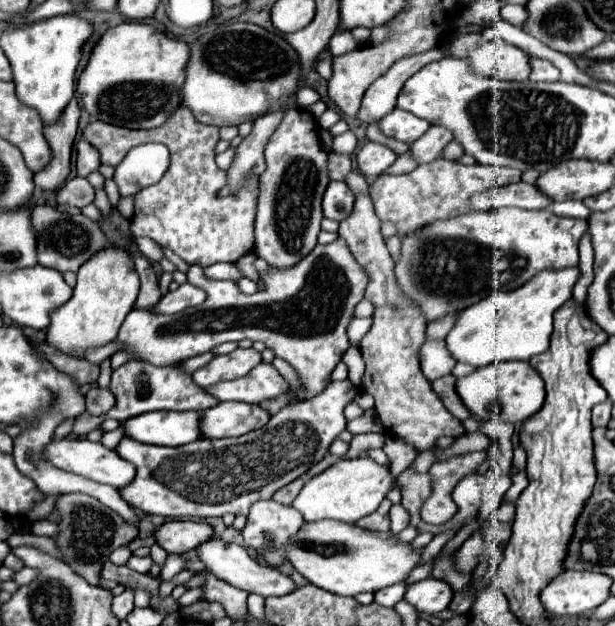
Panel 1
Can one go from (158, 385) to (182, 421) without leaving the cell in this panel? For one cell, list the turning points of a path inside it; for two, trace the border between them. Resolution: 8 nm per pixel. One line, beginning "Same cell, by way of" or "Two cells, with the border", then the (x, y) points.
Two cells, with the border (122, 423), (125, 422), (125, 420), (129, 420), (129, 418), (139, 416), (139, 414), (146, 414), (154, 411), (194, 410), (202, 413)

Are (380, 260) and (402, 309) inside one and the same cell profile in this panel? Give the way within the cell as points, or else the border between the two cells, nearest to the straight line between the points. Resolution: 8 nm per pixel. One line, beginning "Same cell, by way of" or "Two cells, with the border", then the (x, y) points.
Same cell, by way of (389, 278)

